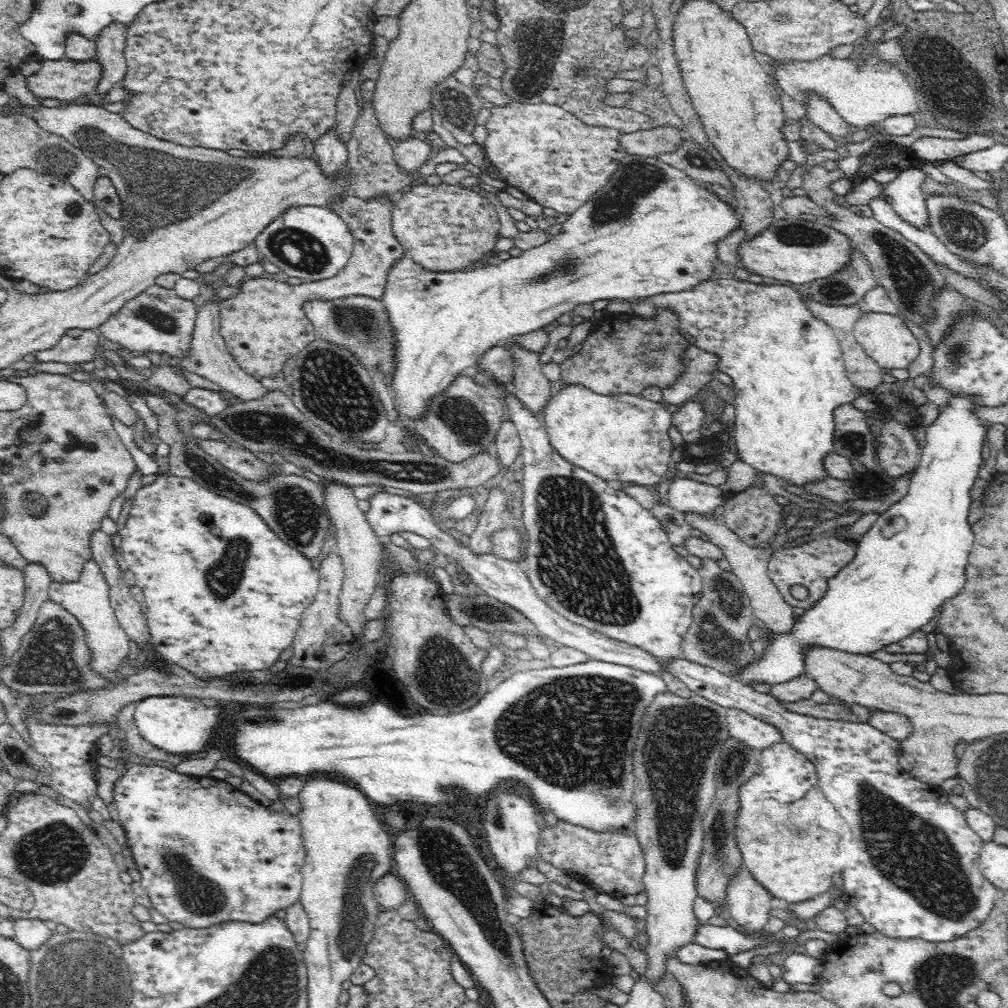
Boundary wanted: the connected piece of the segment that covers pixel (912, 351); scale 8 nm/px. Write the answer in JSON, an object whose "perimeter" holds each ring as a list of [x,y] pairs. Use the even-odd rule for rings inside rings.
{"perimeter":[[[861,312],[849,321],[850,334],[864,354],[881,368],[908,368],[919,352],[918,341],[906,327],[904,318],[891,312]]]}

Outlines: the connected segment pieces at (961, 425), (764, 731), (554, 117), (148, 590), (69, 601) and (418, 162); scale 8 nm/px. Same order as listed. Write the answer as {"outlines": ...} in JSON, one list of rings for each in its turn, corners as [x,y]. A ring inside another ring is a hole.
{"outlines":[[[[951,397],[949,405],[939,409],[936,420],[920,433],[924,446],[918,447],[918,460],[911,470],[908,492],[880,512],[858,542],[850,542],[853,556],[824,580],[820,596],[813,597],[814,602],[796,614],[794,622],[790,620],[789,628],[766,630],[770,636],[766,640],[764,636],[760,638],[764,650],[758,654],[758,658],[746,658],[750,659],[748,664],[740,666],[734,674],[731,674],[730,668],[724,672],[726,675],[738,678],[743,683],[778,684],[804,672],[804,655],[810,647],[870,654],[919,631],[932,619],[940,602],[962,586],[962,564],[966,562],[966,552],[972,542],[972,534],[966,524],[966,514],[970,514],[974,504],[969,489],[977,476],[981,443],[988,427],[983,426],[981,423],[984,421],[971,412],[974,406],[964,397]]],[[[727,708],[724,710],[724,720],[726,720],[726,732],[730,736],[729,741],[736,740],[741,745],[746,744],[757,749],[780,744],[780,735],[776,733],[774,727],[744,711]]],[[[515,99],[487,104],[490,116],[486,120],[486,140],[482,146],[485,158],[494,165],[500,178],[508,185],[523,190],[530,196],[530,204],[536,207],[549,207],[559,215],[572,214],[574,208],[582,206],[584,202],[594,198],[594,195],[606,187],[610,182],[612,172],[616,170],[614,162],[621,162],[626,156],[616,136],[621,132],[616,128],[588,124],[578,118],[572,111],[552,102],[532,101],[524,102]]],[[[156,472],[154,480],[150,484],[142,484],[125,503],[122,508],[121,523],[118,525],[118,544],[120,544],[120,554],[126,561],[128,570],[132,571],[132,578],[136,579],[135,584],[140,587],[144,595],[143,603],[146,604],[144,615],[144,625],[148,630],[149,638],[146,642],[160,657],[176,662],[180,666],[191,670],[198,676],[208,678],[210,674],[228,674],[234,670],[252,670],[252,668],[266,668],[270,666],[280,648],[288,646],[292,642],[292,636],[298,626],[298,614],[306,604],[312,600],[316,586],[318,586],[318,576],[314,576],[314,568],[308,558],[296,549],[287,546],[265,523],[264,520],[252,508],[238,501],[228,499],[228,496],[212,492],[211,489],[204,488],[204,485],[171,472]]],[[[89,559],[82,564],[81,574],[76,580],[50,582],[46,593],[50,596],[50,600],[61,604],[80,621],[86,634],[86,643],[91,648],[93,668],[103,670],[107,678],[112,679],[119,660],[129,653],[129,644],[127,644],[128,637],[125,631],[121,628],[108,603],[104,580],[97,565]]],[[[417,138],[400,139],[391,147],[393,162],[405,173],[416,173],[418,168],[429,158],[430,146],[430,143],[427,144]]]]}

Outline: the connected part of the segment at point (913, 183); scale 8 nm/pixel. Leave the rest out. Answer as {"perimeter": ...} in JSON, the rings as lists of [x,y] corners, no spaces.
{"perimeter":[[[918,168],[899,171],[898,181],[884,185],[885,200],[900,220],[918,229],[927,229],[928,207],[920,185],[927,174]]]}

